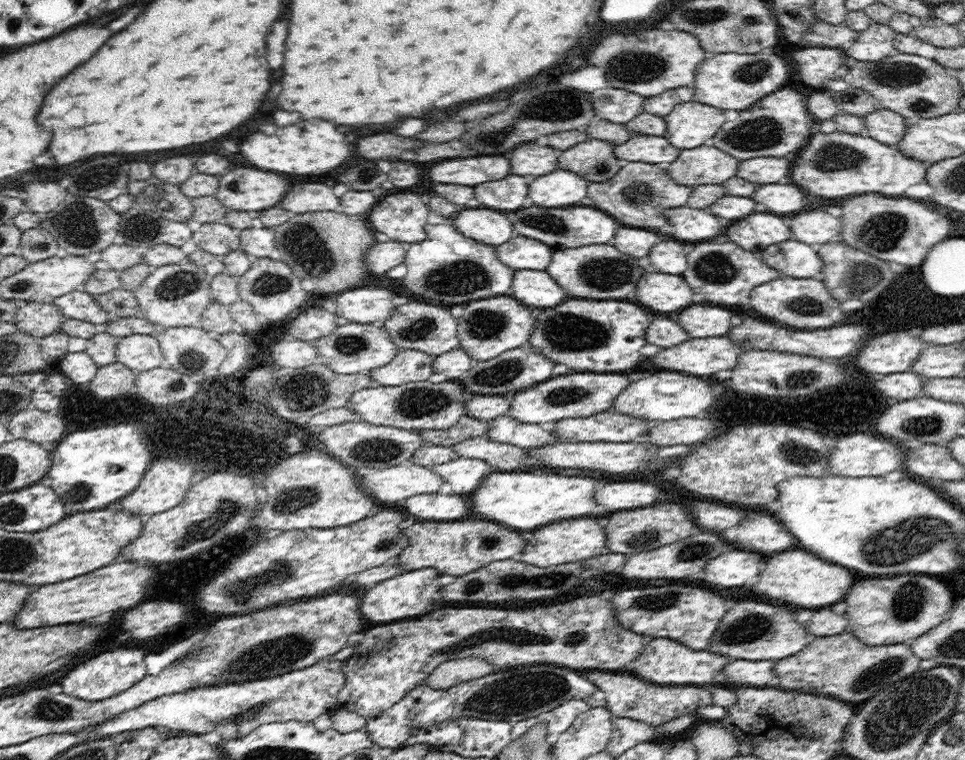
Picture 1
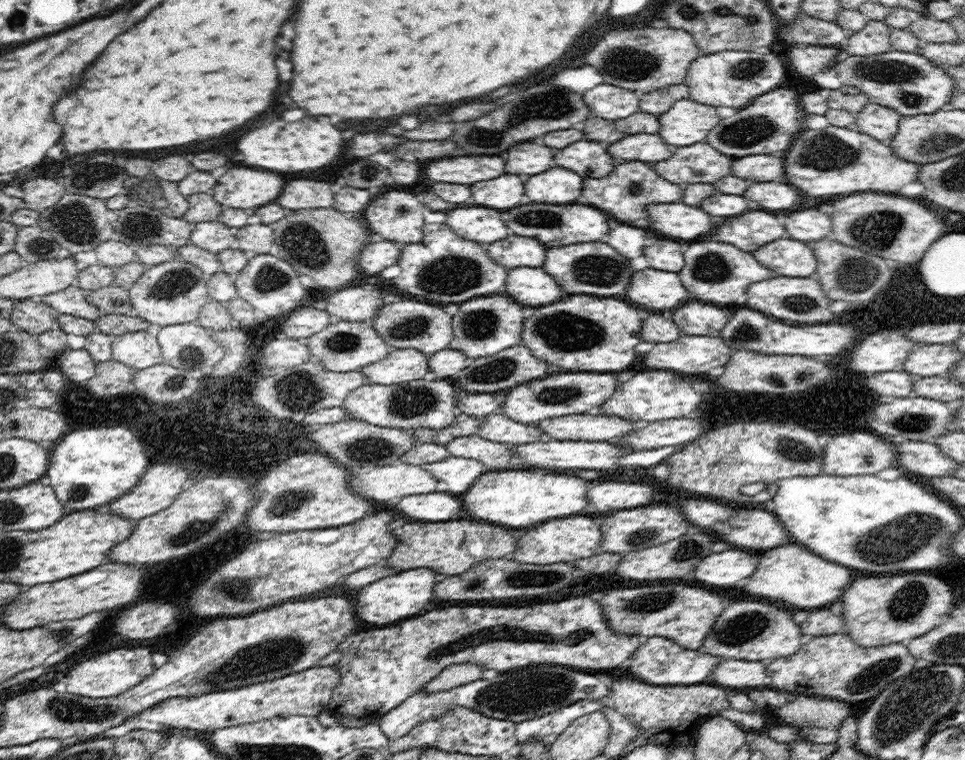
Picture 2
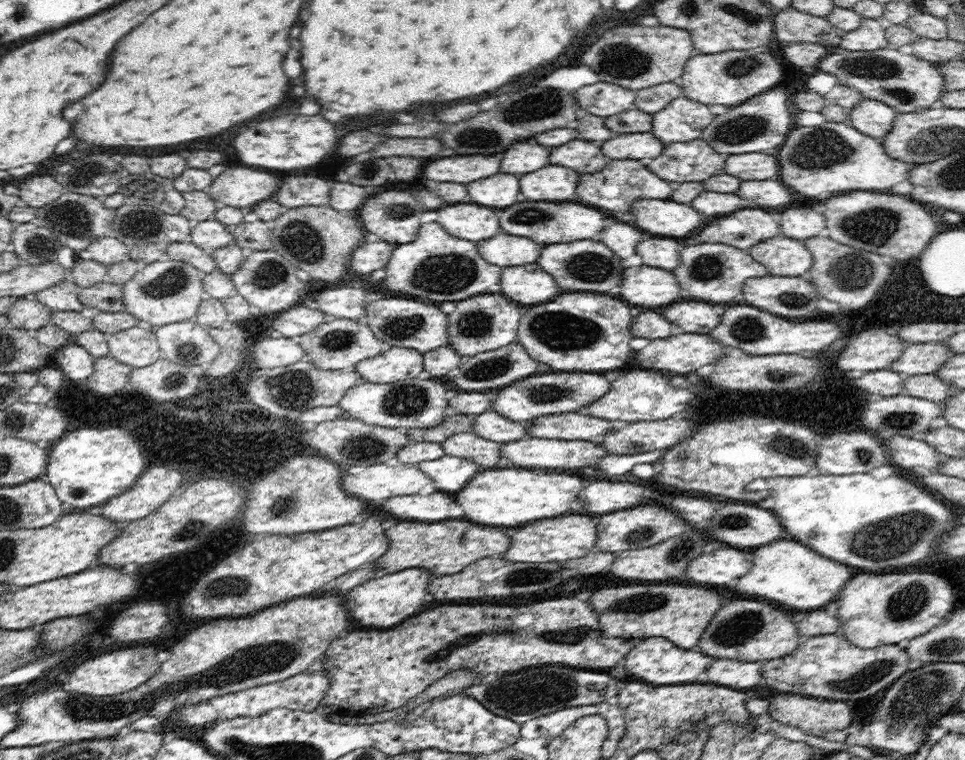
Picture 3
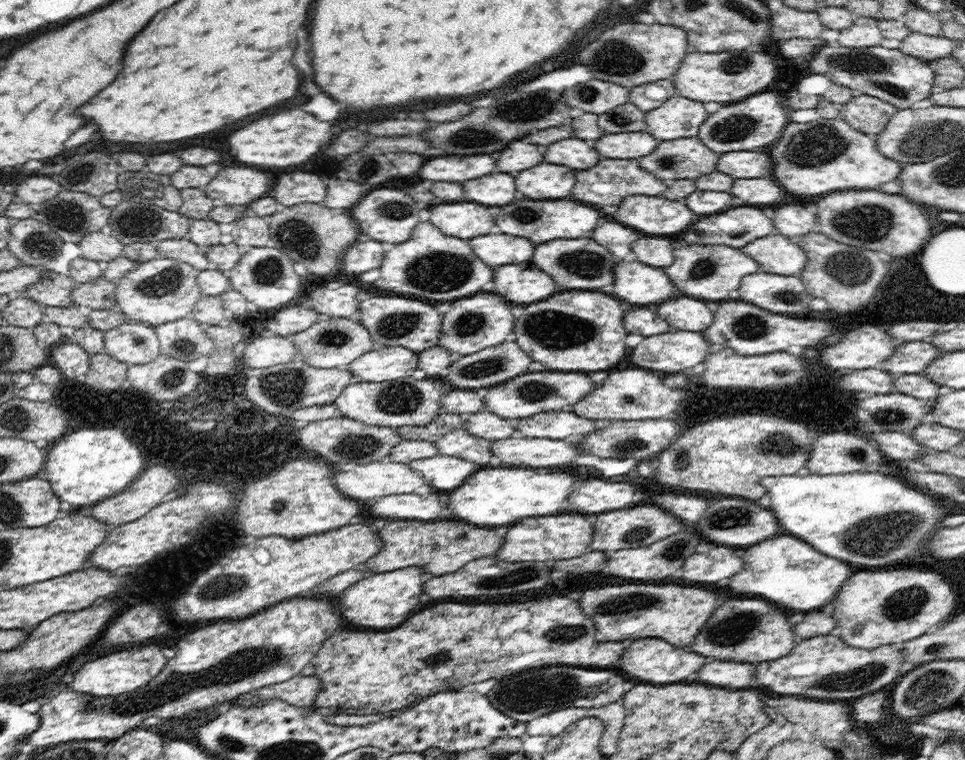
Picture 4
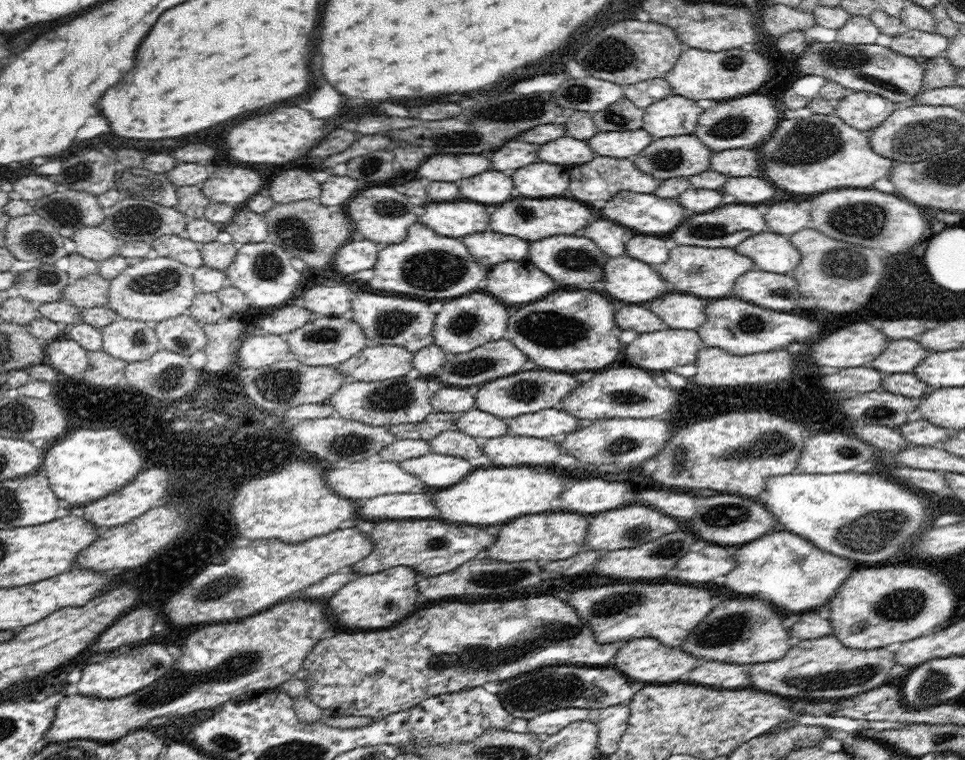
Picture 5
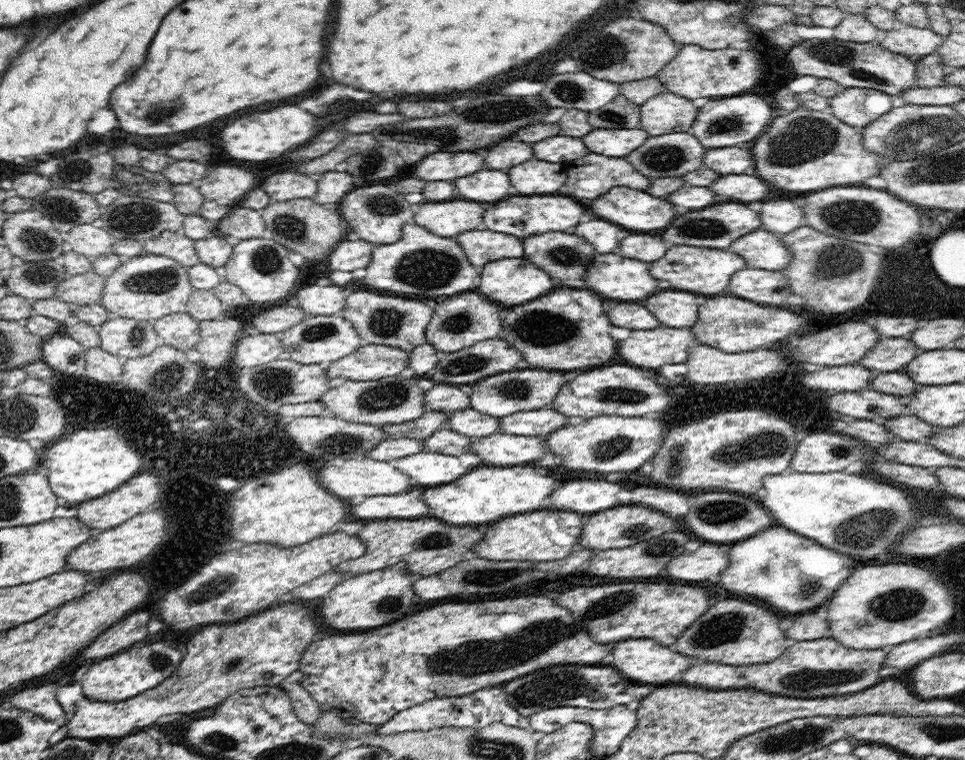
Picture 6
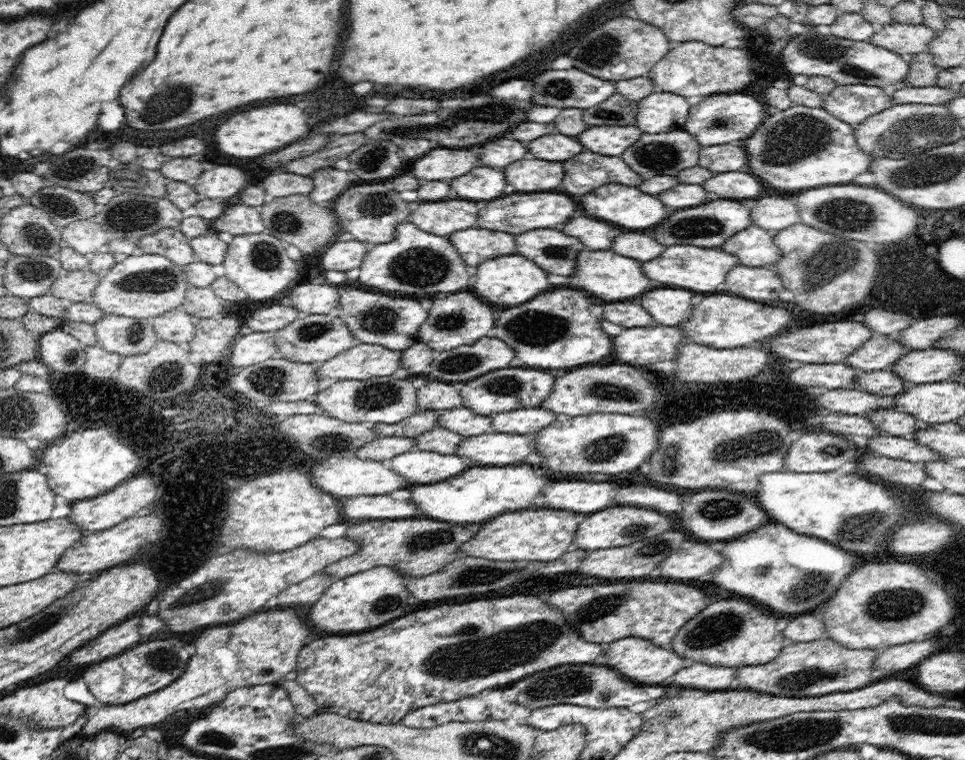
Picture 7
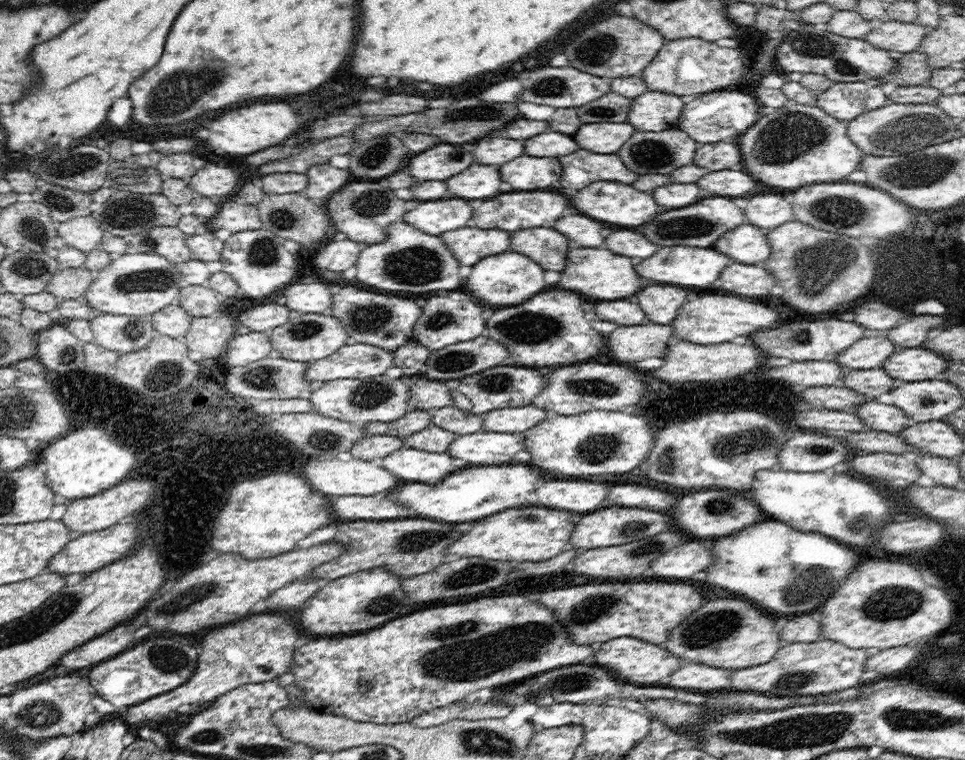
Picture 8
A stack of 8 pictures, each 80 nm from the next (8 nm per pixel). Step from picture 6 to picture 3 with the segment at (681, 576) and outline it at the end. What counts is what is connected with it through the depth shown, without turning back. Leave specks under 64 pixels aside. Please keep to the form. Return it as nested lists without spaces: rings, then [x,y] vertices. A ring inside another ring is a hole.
[[[710,548],[702,556],[694,558],[686,570],[686,576],[700,584],[726,584],[738,580],[753,565],[751,552],[742,552],[736,548]]]

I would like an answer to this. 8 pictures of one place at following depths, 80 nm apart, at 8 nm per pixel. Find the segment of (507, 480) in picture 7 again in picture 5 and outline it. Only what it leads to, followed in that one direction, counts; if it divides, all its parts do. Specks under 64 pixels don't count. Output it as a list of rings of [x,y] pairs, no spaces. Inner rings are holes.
[[[479,467],[475,468],[460,484],[440,489],[431,498],[438,506],[444,522],[464,522],[472,526],[506,524],[526,514],[546,514],[560,506],[556,500],[569,489],[568,478],[550,472],[542,474],[536,468],[526,467]]]

